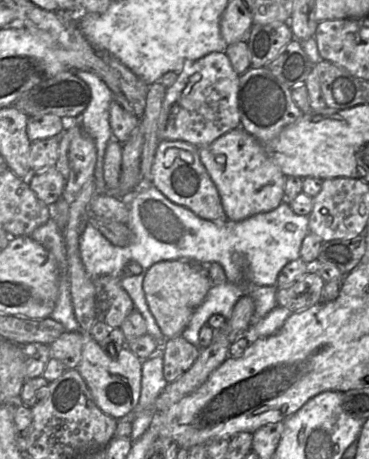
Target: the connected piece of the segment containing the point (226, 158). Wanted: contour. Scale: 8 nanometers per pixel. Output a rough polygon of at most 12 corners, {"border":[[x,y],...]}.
{"border":[[242,127],[199,148],[229,220],[277,208],[285,176]]}

